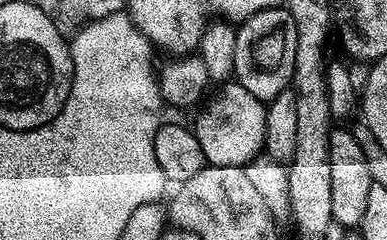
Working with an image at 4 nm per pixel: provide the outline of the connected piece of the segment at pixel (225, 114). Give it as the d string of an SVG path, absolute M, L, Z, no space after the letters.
M237 80L223 83L223 86L209 102L201 107L196 124L192 129L207 165L216 167L243 167L257 157L266 139L266 109L263 101L252 95Z

